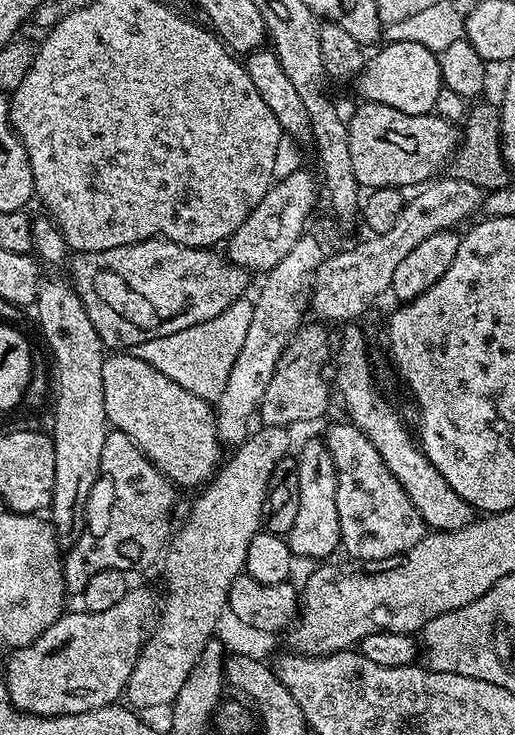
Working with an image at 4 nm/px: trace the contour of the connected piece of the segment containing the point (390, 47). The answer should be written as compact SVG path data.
M388 42L376 51L380 50L367 57L364 69L355 77L354 84L364 95L363 99L402 110L402 114L431 113L442 87L437 53L426 50L426 46L418 46L418 42Z

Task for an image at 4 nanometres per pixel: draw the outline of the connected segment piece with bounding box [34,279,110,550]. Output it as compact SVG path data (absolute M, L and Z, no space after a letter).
M45 279L41 283L34 311L40 319L44 340L54 361L56 417L50 427L54 446L54 498L50 523L61 549L67 550L84 532L88 521L90 494L94 490L94 482L100 477L102 446L106 446L110 425L102 390L106 349L98 330L94 330L94 322L90 322L90 314L86 314L86 306L82 306L79 292L67 279L64 280Z

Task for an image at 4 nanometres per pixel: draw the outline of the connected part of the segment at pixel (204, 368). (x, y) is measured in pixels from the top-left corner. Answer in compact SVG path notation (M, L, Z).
M246 298L236 300L222 314L199 323L198 326L187 327L186 330L179 331L178 334L167 335L166 338L151 339L148 343L140 343L132 349L132 354L144 362L149 362L156 370L161 371L171 381L178 382L184 389L190 390L195 396L202 397L209 402L217 401L225 392L230 372L244 346L246 332L253 318L253 303L247 300Z

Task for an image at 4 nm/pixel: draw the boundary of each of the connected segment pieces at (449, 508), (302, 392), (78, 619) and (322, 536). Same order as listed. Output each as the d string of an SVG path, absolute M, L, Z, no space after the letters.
M348 322L343 325L344 330L340 336L340 346L338 344L336 348L332 374L333 387L335 391L337 388L342 396L344 406L349 414L347 416L349 421L356 428L362 430L370 442L373 442L374 448L382 455L382 460L386 463L387 468L406 490L407 496L419 510L420 516L429 529L437 532L451 532L454 528L465 528L474 519L472 505L467 504L448 485L446 478L442 478L442 474L438 474L434 464L429 462L419 448L413 433L411 436L391 404L382 400L374 382L366 338L358 325L359 323L356 322Z
M305 323L297 330L296 335L284 348L284 353L280 355L278 366L270 378L270 386L266 386L266 394L260 400L258 409L258 420L263 427L279 428L281 426L293 426L292 424L304 424L307 420L316 420L328 408L328 390L330 392L330 380L324 371L329 371L330 357L333 355L334 348L328 345L328 332L323 323Z
M133 587L126 598L122 598L122 602L118 602L118 606L113 606L110 610L79 611L65 611L58 622L54 622L54 626L50 626L35 642L27 648L15 649L9 655L12 657L4 672L4 684L8 687L6 700L19 712L31 712L34 716L82 714L117 703L125 695L128 679L144 648L144 642L150 635L150 625L154 620L151 590Z
M323 439L308 440L298 455L298 518L286 539L293 557L305 556L312 562L324 562L335 548L341 547L338 522L338 478L336 463Z

